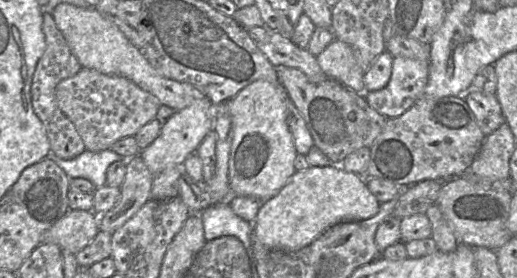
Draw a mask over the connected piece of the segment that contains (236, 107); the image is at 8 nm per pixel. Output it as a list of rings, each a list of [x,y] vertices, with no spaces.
[[[257,80],[242,89],[234,98],[210,106],[216,120],[216,106],[224,105],[233,125],[233,139],[228,166],[231,196],[254,197],[261,202],[279,193],[296,172],[297,151],[287,125],[289,95],[283,85]]]

